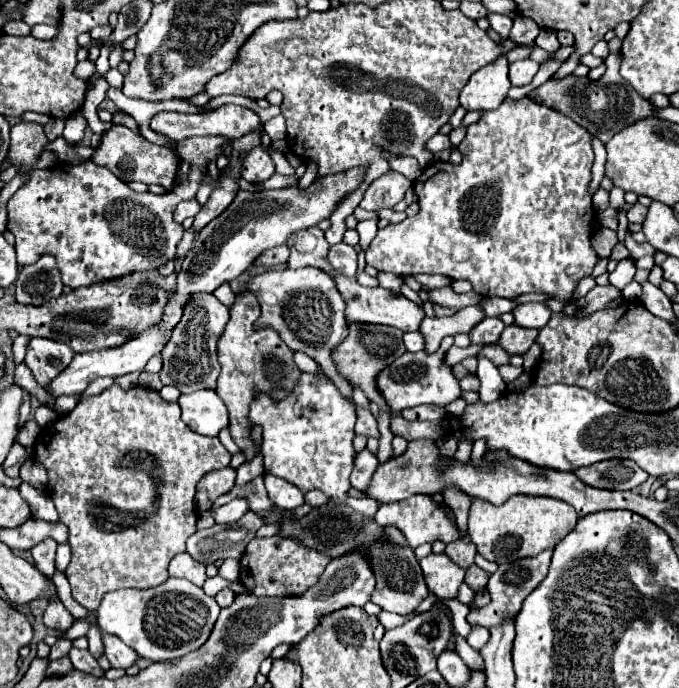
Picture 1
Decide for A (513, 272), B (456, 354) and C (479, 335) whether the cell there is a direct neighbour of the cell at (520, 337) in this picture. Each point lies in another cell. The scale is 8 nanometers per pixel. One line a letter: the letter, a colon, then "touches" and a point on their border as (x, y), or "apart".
A: apart
B: apart
C: touches (501, 334)

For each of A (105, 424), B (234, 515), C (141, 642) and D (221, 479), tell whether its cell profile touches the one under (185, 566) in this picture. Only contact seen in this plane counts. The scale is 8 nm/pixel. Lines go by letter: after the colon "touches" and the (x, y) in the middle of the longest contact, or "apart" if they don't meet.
A: touches (171, 560)
B: apart
C: touches (186, 579)
D: apart

